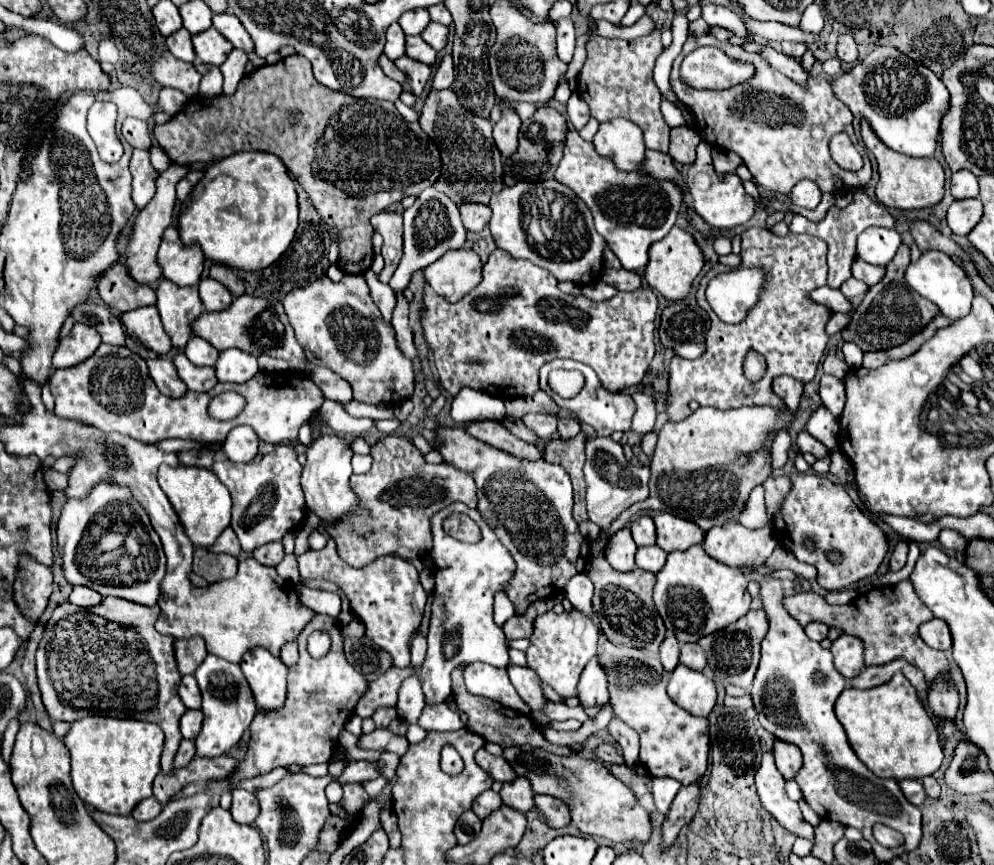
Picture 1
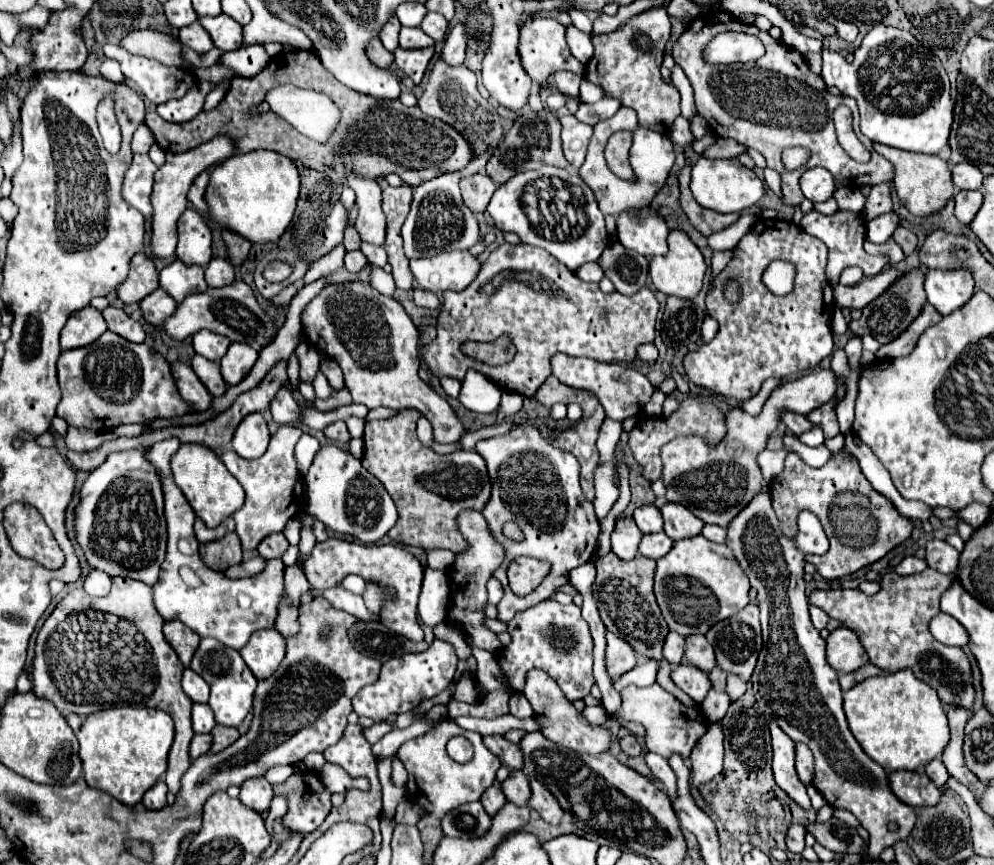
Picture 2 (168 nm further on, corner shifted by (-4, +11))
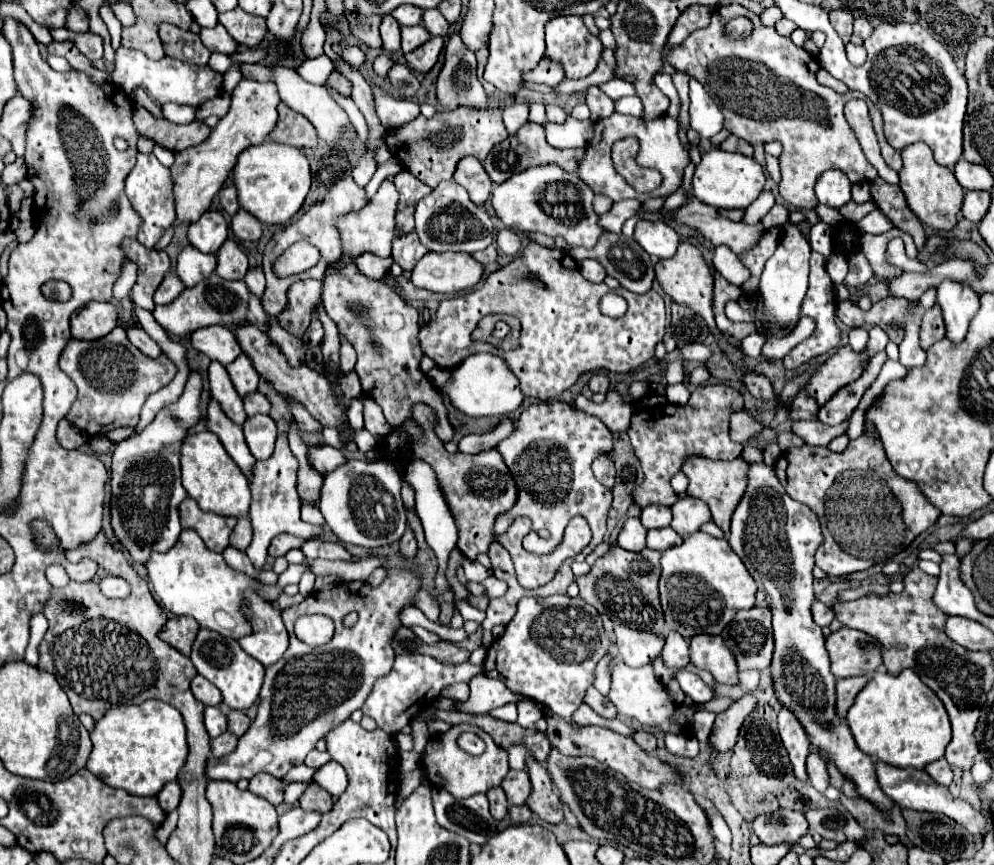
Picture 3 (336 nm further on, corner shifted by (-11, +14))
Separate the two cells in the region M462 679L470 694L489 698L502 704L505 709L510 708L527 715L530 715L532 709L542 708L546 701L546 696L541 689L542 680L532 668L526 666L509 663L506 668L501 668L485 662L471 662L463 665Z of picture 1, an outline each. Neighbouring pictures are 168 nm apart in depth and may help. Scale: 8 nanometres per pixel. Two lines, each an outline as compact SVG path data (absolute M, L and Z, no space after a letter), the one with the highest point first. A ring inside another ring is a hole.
M471 662L463 665L462 679L470 694L489 698L502 704L505 709L530 715L532 708L517 694L508 678L506 668L492 666L485 662Z
M509 663L506 666L508 678L511 684L515 687L515 691L532 709L542 708L545 704L546 696L542 691L542 680L539 676L526 666L517 666Z

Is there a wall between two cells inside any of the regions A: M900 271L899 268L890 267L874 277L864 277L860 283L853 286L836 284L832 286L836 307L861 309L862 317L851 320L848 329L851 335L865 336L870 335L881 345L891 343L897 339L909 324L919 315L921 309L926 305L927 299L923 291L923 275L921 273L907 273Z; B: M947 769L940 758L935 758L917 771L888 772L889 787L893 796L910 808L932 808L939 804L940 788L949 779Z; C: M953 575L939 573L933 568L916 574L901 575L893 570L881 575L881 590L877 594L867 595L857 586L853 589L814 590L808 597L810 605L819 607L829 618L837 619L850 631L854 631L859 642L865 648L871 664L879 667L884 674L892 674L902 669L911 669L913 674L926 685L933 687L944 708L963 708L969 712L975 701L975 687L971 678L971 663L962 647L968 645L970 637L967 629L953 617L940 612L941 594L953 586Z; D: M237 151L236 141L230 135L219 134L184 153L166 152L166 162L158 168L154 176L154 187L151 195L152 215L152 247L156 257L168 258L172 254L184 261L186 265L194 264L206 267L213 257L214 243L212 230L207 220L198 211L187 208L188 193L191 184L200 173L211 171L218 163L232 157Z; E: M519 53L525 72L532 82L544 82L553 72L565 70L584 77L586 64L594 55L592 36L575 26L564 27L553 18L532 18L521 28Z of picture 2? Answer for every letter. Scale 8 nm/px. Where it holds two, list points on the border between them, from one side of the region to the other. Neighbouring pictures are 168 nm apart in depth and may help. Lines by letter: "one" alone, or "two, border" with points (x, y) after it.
A: two, border (904, 275), (901, 275), (883, 293), (861, 309)
B: two, border (923, 769), (926, 775), (939, 788)
C: two, border (940, 612), (929, 622), (928, 630), (943, 644), (961, 648)
D: two, border (187, 209), (180, 215), (177, 222), (176, 252)
E: two, border (566, 27), (565, 39), (568, 48), (584, 65)

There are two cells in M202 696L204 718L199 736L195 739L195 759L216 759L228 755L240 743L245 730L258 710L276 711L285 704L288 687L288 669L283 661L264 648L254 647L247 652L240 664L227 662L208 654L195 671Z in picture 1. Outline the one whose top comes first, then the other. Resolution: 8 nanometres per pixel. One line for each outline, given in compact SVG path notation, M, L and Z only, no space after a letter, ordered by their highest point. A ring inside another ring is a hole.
M254 647L243 656L240 667L258 710L276 711L285 704L288 669L282 660L264 648Z
M208 654L195 671L202 696L204 718L199 736L195 739L195 759L216 759L228 755L233 747L240 743L245 730L257 714L258 708L251 688L241 670L240 664L227 662L218 656Z

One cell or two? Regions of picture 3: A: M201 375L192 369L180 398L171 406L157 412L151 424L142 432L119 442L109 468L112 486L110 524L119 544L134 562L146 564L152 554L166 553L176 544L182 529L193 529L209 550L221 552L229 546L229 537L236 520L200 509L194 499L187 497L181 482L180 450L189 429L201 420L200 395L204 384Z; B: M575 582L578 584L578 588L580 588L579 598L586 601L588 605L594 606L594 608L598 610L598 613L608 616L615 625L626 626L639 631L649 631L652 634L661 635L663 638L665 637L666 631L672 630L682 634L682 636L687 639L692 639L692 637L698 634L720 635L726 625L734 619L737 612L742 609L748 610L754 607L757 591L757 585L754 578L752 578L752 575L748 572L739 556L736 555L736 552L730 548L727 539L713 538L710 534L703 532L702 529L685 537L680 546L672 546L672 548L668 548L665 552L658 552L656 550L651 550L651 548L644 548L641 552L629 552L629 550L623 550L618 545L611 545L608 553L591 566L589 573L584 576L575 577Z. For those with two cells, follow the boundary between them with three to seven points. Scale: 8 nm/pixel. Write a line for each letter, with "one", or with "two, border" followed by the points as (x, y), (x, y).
A: two, border (186, 496), (178, 507), (179, 521), (182, 528)
B: two, border (661, 552), (659, 558), (658, 597), (666, 630)

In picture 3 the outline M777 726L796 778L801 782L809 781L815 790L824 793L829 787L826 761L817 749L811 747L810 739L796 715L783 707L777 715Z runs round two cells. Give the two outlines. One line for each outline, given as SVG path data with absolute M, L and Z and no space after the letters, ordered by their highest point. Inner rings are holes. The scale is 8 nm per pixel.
M785 707L777 715L777 726L794 775L799 781L807 782L806 761L812 747L804 727L798 722L796 715Z
M812 748L808 753L806 766L810 785L818 792L824 793L829 787L829 773L826 761L822 759L817 749Z

